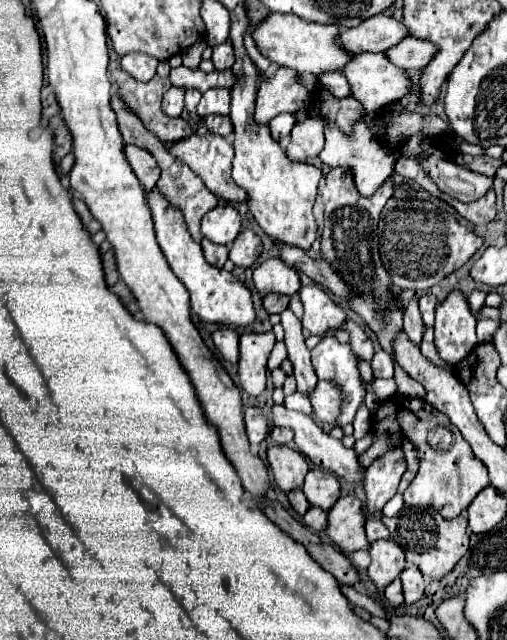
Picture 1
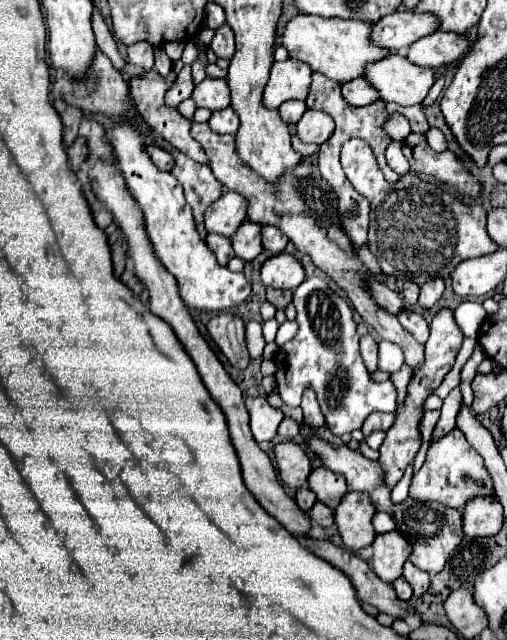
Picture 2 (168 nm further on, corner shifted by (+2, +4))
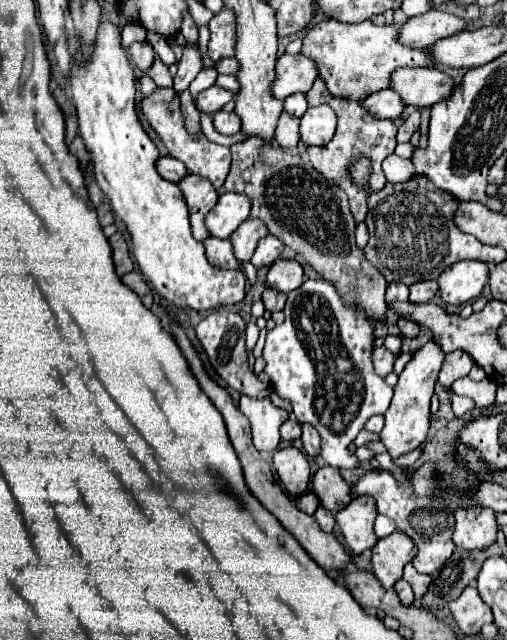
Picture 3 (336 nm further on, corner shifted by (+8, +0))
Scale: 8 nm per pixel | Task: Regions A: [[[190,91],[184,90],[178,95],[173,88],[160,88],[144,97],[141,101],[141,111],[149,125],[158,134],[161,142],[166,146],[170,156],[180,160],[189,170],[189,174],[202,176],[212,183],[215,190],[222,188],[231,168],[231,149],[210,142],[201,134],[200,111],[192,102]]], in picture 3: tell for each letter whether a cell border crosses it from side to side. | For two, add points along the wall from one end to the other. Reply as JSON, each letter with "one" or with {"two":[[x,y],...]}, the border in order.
{"A":{"two":[[179,95],[180,111],[184,126],[191,133],[200,134]]}}

